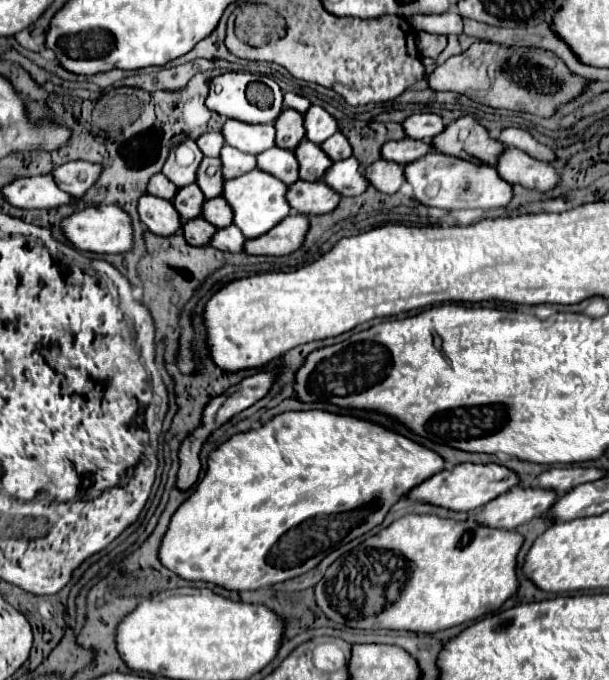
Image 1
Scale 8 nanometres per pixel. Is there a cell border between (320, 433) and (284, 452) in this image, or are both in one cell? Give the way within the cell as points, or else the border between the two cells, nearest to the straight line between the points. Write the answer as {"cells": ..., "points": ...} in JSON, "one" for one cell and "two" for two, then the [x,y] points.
{"cells":"one","points":[[313,444],[299,448]]}

